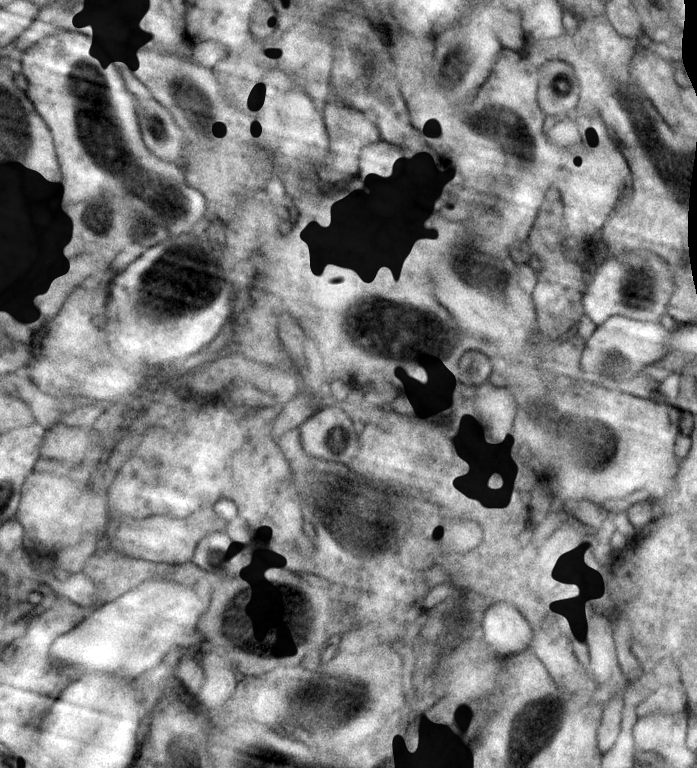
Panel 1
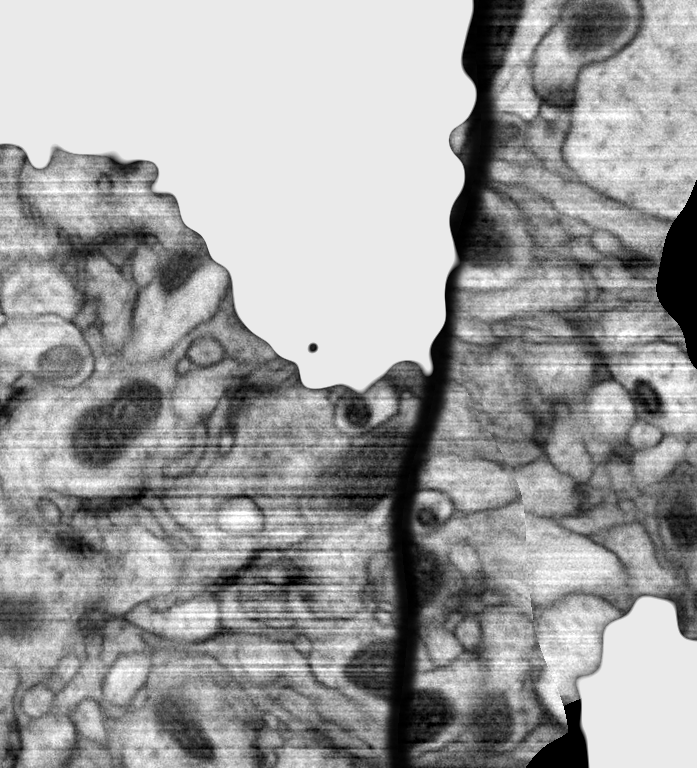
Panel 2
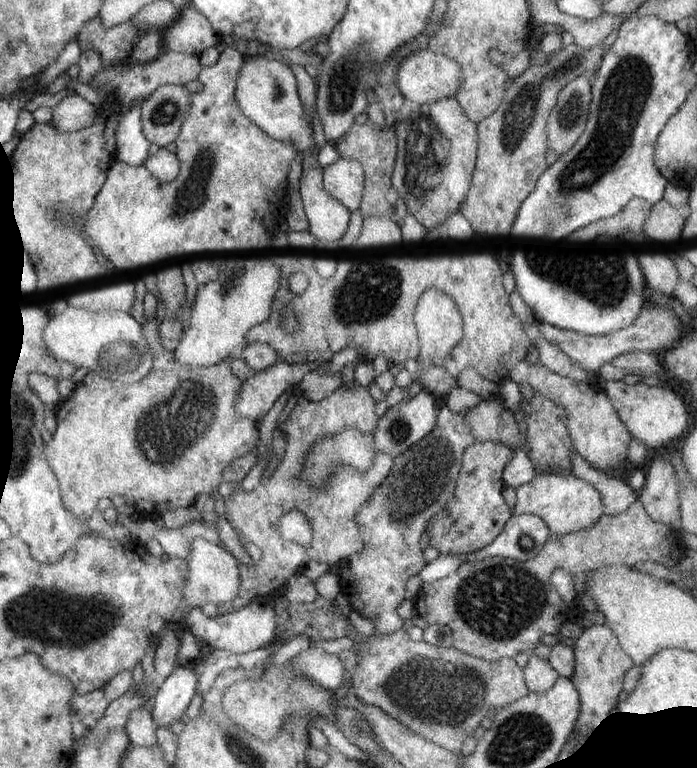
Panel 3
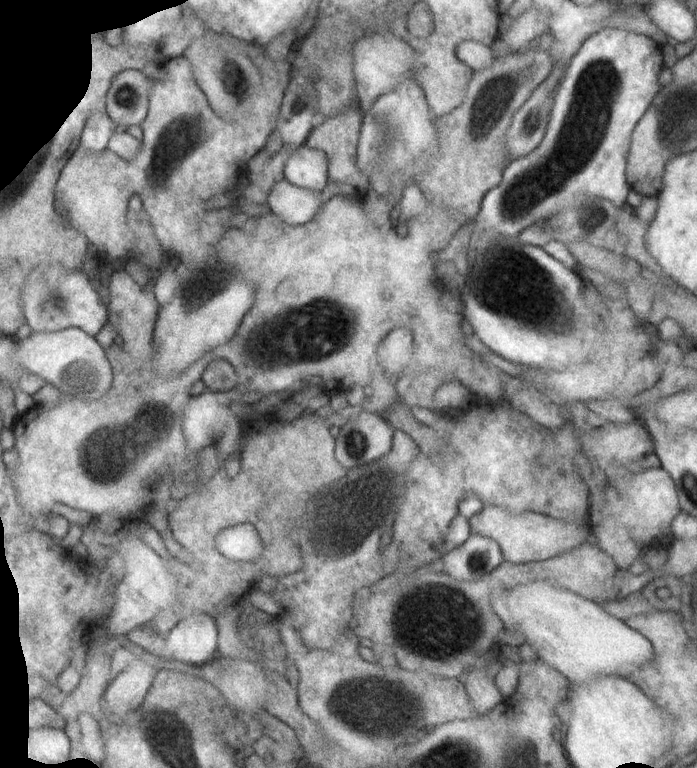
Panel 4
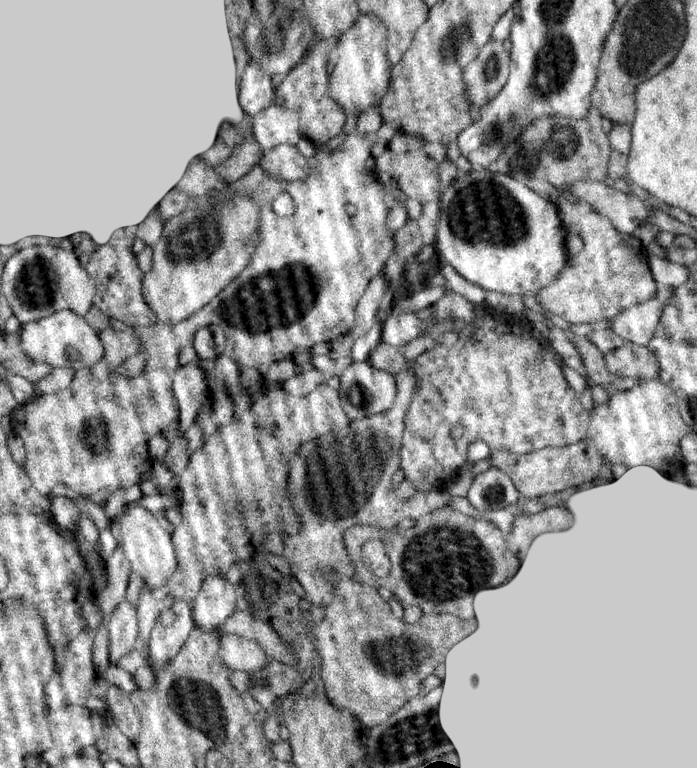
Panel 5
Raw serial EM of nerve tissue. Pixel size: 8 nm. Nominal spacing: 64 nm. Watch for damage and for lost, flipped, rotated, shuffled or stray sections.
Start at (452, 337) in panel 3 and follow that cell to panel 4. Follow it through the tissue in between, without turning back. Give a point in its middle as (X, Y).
(395, 351)

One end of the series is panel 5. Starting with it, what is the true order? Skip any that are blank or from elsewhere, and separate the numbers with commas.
5, 1, 4, 2, 3

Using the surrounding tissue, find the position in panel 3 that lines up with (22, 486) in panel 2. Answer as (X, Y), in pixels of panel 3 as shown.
(80, 483)

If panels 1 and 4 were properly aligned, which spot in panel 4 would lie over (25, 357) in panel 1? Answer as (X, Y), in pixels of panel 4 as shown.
(666, 352)

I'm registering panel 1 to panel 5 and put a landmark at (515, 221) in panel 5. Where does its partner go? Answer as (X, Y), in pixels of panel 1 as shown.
(157, 288)

